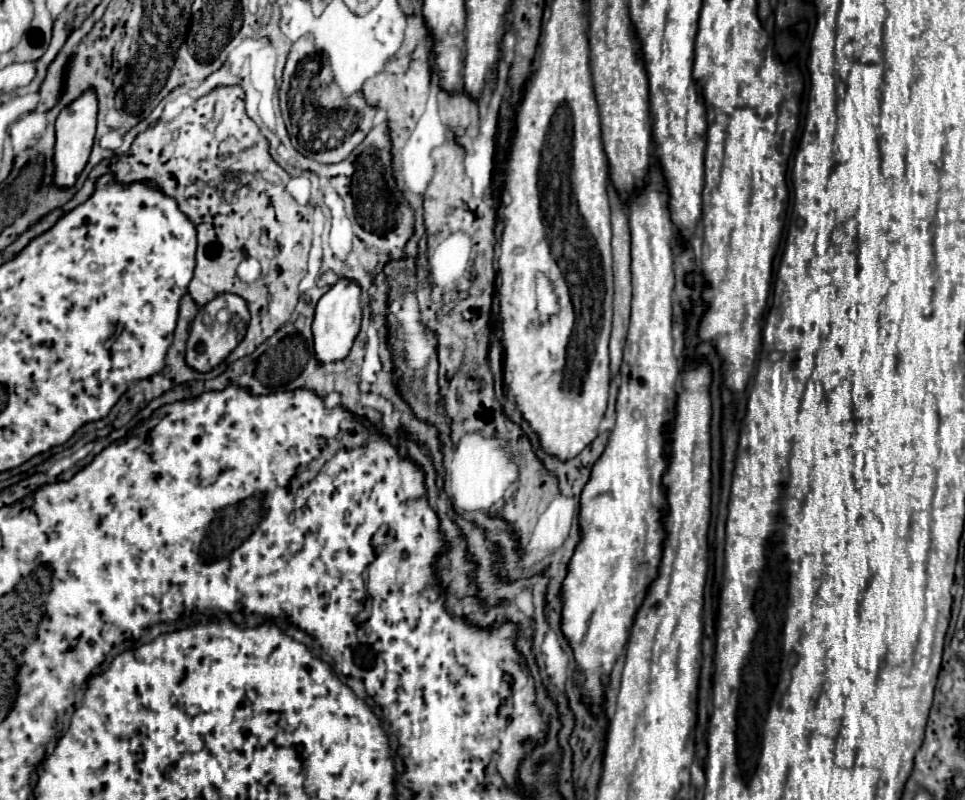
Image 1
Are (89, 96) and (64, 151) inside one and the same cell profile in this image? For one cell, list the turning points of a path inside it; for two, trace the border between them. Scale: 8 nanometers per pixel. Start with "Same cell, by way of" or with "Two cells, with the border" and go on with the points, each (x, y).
Same cell, by way of (77, 129)

